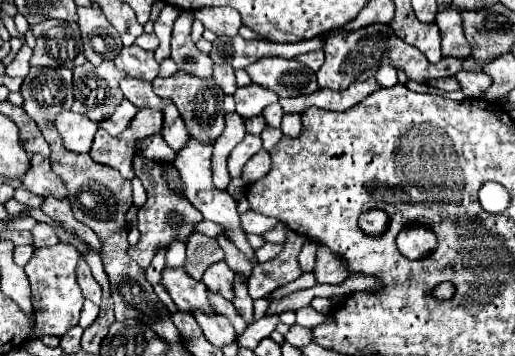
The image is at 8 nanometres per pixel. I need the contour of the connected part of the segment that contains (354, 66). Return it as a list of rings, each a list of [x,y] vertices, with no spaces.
[[[381,23],[367,25],[357,31],[325,33],[323,53],[325,53],[325,63],[317,71],[319,87],[327,87],[333,91],[343,91],[355,81],[365,81],[369,77],[375,77],[375,73],[381,65],[403,67],[407,77],[415,79],[419,83],[425,83],[431,77],[437,77],[437,79],[439,77],[453,77],[457,71],[463,69],[463,59],[459,59],[459,57],[443,57],[437,65],[429,63],[427,57],[419,49],[401,41],[389,25],[381,25]]]

